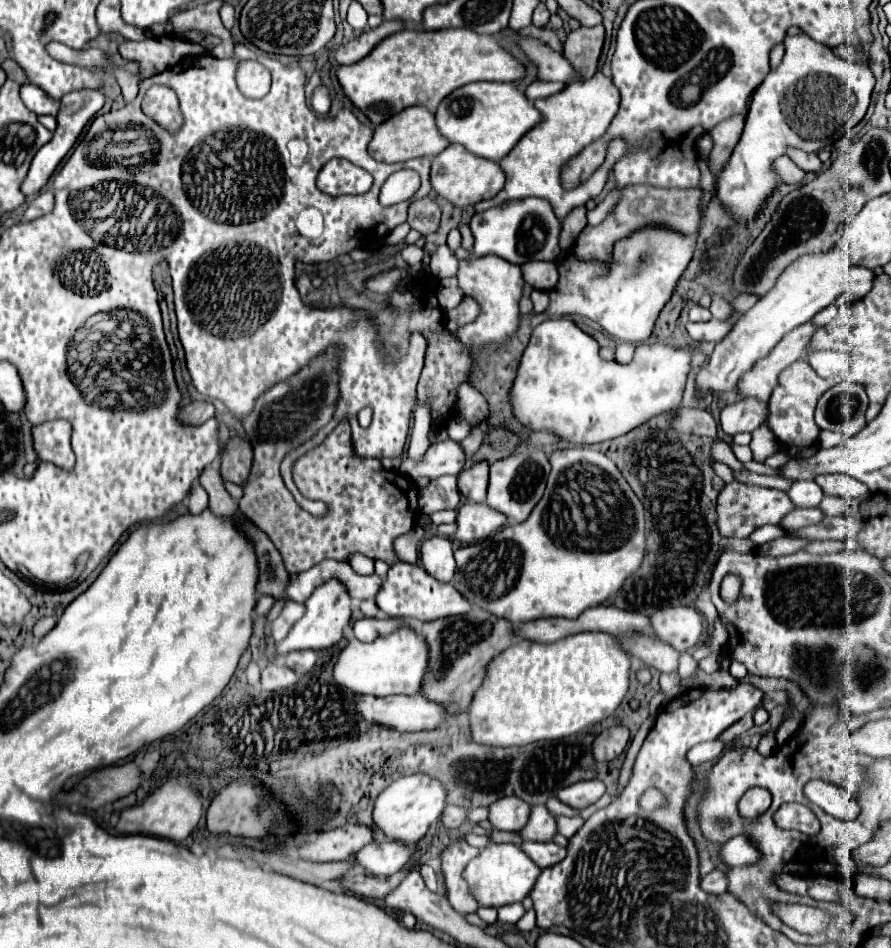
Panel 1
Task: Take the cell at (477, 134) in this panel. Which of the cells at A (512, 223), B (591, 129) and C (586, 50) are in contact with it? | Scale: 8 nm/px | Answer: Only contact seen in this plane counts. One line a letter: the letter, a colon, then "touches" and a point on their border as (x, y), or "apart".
A: apart
B: touches (529, 131)
C: apart

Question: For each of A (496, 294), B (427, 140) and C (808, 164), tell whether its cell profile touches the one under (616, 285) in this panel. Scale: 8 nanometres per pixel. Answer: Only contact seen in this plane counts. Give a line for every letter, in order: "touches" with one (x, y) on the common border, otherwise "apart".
A: apart
B: apart
C: apart

